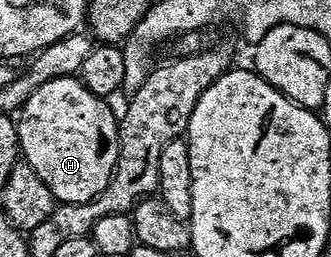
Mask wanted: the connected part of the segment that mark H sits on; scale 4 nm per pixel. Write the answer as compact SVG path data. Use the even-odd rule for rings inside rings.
M61 75L52 81L44 81L28 97L28 101L17 116L18 145L21 158L32 169L36 169L36 177L48 185L58 203L87 203L92 201L108 185L118 160L118 121L119 116L109 107L107 100L101 95L92 93L74 75Z

